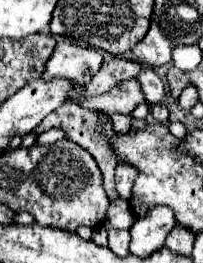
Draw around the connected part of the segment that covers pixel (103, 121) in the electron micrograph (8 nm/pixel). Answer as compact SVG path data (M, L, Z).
M68 100L68 102L64 102L64 106L60 106L60 108L54 110L50 116L46 116L44 122L42 122L42 126L38 126L38 128L36 128L34 132L30 132L30 134L42 134L42 132L46 132L46 130L50 130L50 128L60 128L60 130L64 130L68 140L80 144L84 150L88 150L88 152L94 156L94 160L98 162L98 166L100 166L100 170L102 170L104 190L106 190L108 198L110 198L110 200L118 200L120 194L118 194L118 190L114 188L116 154L112 154L112 146L108 146L108 138L114 138L114 136L116 136L116 130L112 128L110 116L106 116L104 112L92 112L92 110L84 108L84 106L82 106L80 102L76 102L76 100Z

